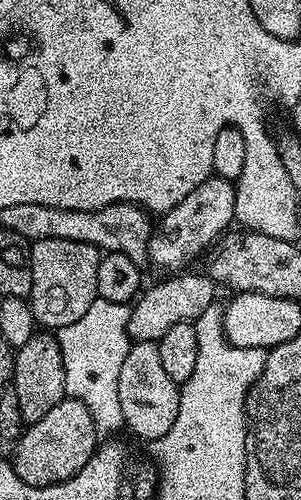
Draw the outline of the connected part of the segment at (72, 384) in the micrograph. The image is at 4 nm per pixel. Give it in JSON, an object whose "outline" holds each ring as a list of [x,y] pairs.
{"outline":[[[99,297],[70,325],[55,332],[62,349],[62,365],[66,369],[65,396],[82,401],[94,417],[97,432],[116,431],[125,426],[121,402],[118,399],[118,377],[126,350],[126,328],[131,306]]]}

